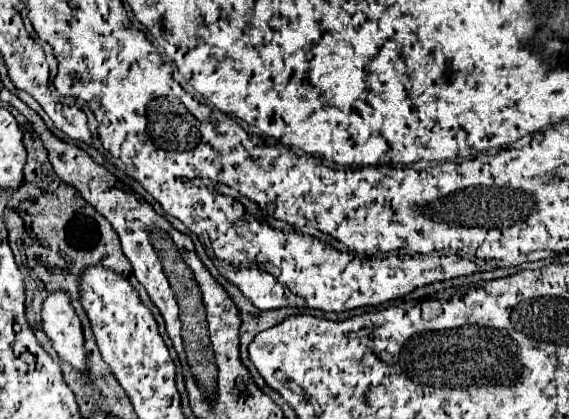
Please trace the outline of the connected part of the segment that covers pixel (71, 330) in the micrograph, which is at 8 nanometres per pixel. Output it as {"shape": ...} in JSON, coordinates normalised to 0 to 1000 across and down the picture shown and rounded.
{"shape":[[[98,697],[81,711],[74,735],[74,783],[109,859],[130,878],[151,878],[144,778],[130,735],[123,730],[120,702]]]}

